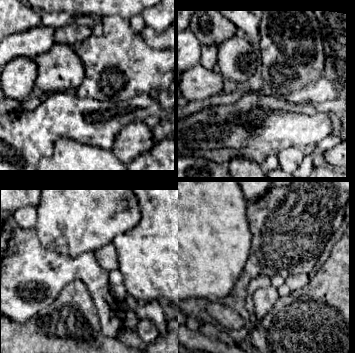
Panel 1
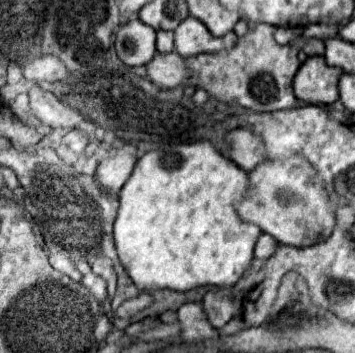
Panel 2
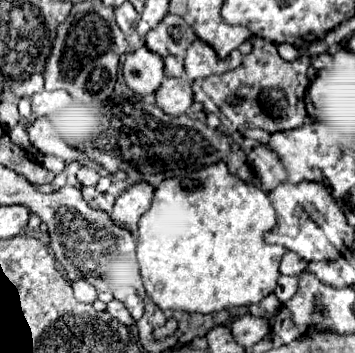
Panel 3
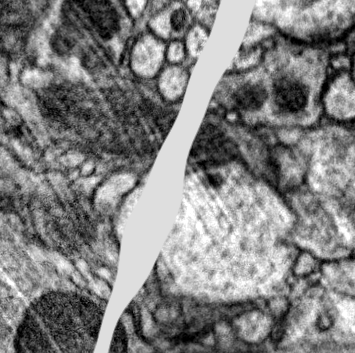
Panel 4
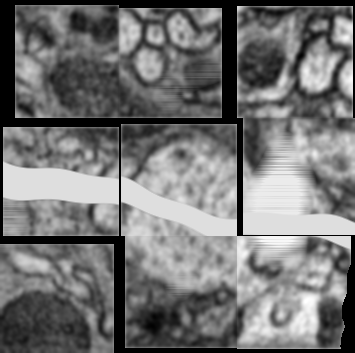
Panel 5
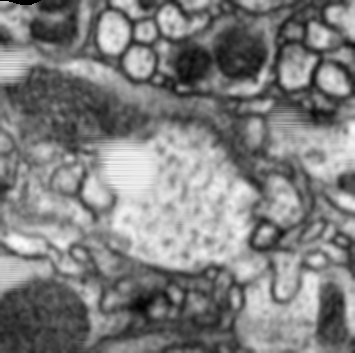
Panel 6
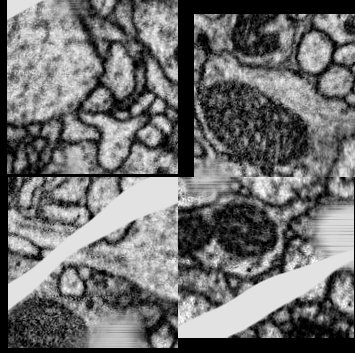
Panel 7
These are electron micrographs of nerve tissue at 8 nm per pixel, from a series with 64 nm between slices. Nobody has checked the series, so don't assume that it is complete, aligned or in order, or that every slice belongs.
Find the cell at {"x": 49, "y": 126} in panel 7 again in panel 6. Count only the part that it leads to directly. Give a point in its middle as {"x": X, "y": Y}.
{"x": 225, "y": 281}

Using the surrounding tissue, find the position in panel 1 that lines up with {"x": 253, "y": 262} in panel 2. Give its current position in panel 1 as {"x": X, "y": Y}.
{"x": 117, "y": 273}

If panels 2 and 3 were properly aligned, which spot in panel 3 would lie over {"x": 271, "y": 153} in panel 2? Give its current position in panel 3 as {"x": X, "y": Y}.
{"x": 287, "y": 171}

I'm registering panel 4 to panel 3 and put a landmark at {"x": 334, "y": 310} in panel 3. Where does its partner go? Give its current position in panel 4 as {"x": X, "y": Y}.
{"x": 342, "y": 312}

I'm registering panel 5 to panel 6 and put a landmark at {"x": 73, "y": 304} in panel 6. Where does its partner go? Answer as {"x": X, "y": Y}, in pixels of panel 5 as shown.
{"x": 74, "y": 322}

